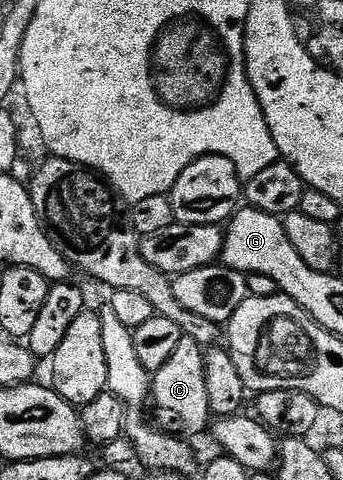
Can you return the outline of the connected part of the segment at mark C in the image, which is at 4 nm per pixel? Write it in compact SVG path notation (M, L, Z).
M182 337L172 351L168 363L152 374L152 405L158 408L161 424L168 427L174 436L195 439L212 425L212 414L208 403L208 383L204 380L206 349L196 339Z

